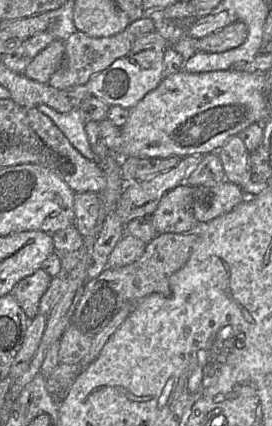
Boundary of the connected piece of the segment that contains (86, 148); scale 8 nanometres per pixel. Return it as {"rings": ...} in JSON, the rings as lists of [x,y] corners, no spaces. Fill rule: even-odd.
{"rings":[[[42,104],[37,106],[38,110],[48,116],[61,130],[70,143],[87,159],[96,161],[97,156],[92,151],[87,133],[85,131],[85,120],[76,104],[70,112],[60,113],[51,107]]]}

